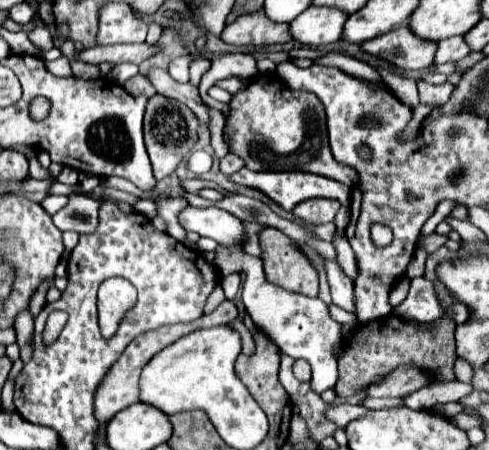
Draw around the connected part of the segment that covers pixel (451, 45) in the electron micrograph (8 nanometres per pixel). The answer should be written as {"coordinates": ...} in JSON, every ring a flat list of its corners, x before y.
{"coordinates":[[453,36,453,38,439,40,439,50,435,54,435,64,457,62,457,60,465,58,469,52,471,52,471,48,463,40,463,36]]}

